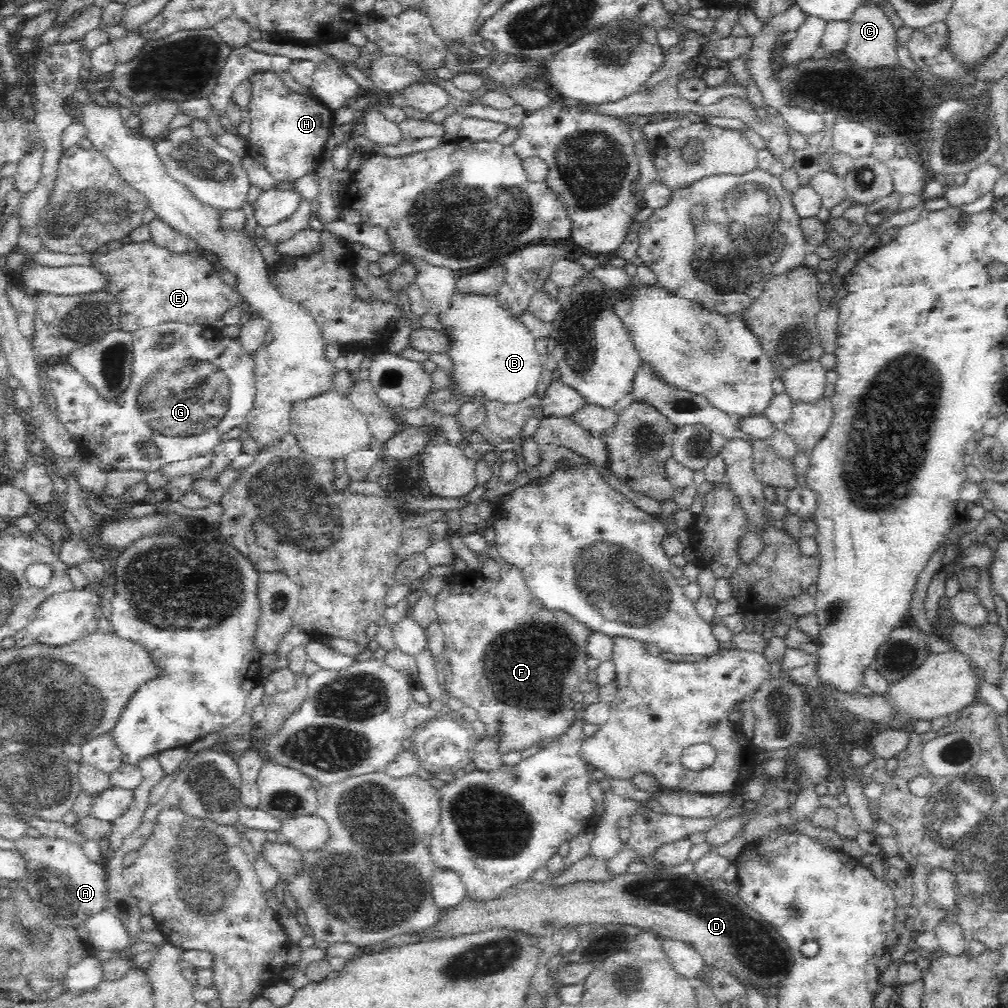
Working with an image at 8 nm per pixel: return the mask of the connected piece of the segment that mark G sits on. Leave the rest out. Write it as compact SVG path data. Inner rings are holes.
M180 324L179 344L168 352L157 352L153 338L159 328L141 327L133 333L133 372L131 386L113 403L98 400L96 391L67 362L66 358L47 365L49 394L54 415L68 435L92 461L115 470L144 470L151 473L168 463L182 462L209 454L222 442L222 436L247 420L256 398L254 357L246 353L238 338L229 338L219 329L202 325ZM149 442L156 443L156 458L148 458Z

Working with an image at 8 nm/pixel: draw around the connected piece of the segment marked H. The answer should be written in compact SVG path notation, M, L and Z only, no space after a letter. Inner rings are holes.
M258 72L251 76L251 81L252 94L248 108L252 122L249 135L246 137L246 154L256 162L263 164L279 182L296 181L312 169L316 169L321 162L326 139L331 134L330 127L334 124L334 114L310 94L299 95L292 91L277 73Z

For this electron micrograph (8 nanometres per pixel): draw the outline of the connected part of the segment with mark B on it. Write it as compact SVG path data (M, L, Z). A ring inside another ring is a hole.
M468 296L453 303L448 316L444 316L444 325L452 330L446 332L454 339L454 350L449 354L455 366L455 373L451 375L459 388L453 389L457 395L468 395L470 400L501 400L502 402L520 402L522 398L532 395L536 391L542 371L545 369L544 356L536 352L536 340L528 330L526 324L512 319L506 310L497 306L494 297Z

